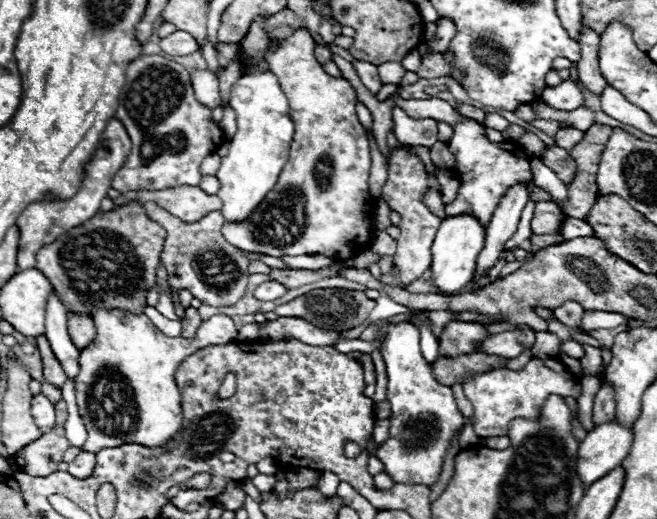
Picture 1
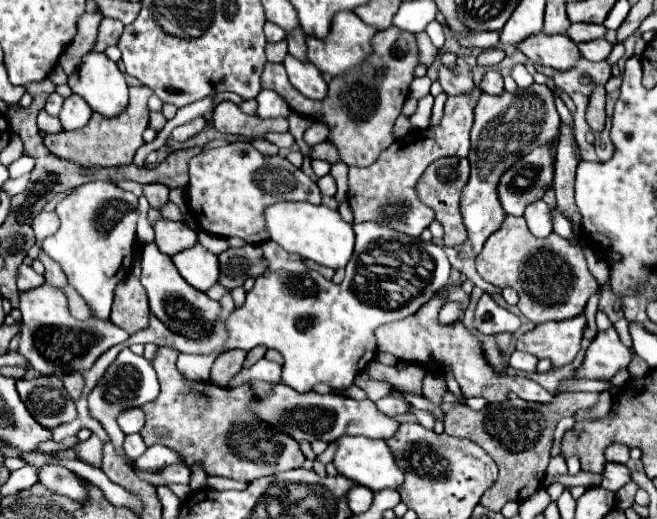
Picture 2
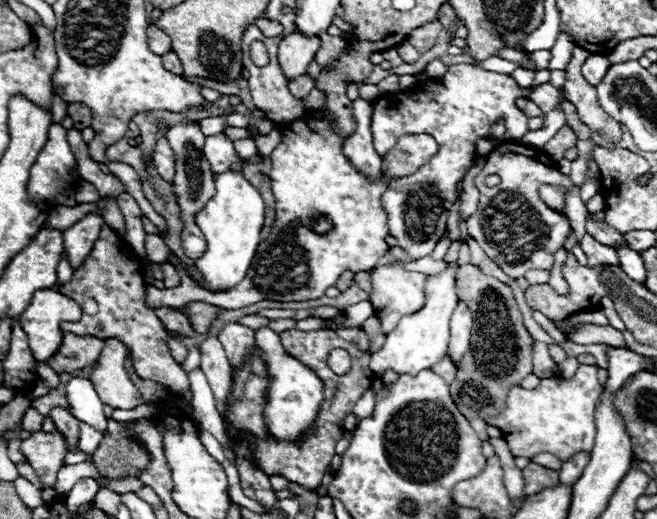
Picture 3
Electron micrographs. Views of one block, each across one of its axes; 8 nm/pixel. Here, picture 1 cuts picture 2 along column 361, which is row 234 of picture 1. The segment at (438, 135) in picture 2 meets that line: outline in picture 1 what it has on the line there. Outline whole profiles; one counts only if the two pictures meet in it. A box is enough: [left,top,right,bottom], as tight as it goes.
[146,204,248,306]

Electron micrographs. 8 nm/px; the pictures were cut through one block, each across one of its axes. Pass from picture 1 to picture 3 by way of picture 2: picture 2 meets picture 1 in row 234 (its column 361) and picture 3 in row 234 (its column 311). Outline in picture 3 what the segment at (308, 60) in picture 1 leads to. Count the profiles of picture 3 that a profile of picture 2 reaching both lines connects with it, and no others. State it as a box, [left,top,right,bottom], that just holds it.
[146,116,438,310]

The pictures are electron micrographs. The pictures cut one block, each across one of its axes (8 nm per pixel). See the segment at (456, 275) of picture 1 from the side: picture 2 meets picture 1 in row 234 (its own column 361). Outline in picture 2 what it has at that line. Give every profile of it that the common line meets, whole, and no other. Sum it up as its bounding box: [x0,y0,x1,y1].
[334,436,404,492]

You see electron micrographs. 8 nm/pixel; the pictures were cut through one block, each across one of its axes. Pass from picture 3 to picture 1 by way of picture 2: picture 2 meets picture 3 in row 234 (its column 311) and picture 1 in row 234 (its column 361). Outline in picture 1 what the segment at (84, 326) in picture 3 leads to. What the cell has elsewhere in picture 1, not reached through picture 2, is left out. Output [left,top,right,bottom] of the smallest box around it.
[36,202,166,316]

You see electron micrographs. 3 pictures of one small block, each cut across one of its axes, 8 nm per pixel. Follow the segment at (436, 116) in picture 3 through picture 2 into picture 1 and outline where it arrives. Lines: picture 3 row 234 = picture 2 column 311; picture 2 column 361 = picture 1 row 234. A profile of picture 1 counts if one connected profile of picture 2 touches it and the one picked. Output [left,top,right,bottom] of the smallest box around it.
[382,144,440,288]

